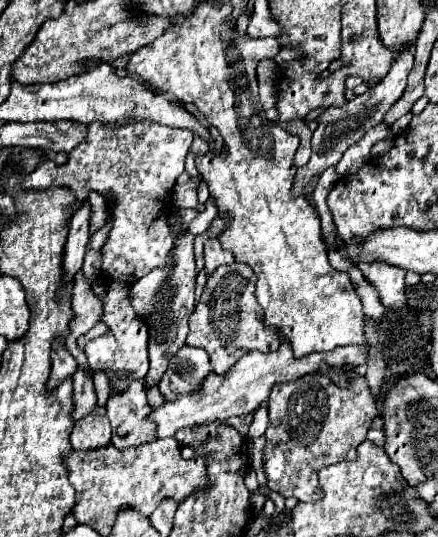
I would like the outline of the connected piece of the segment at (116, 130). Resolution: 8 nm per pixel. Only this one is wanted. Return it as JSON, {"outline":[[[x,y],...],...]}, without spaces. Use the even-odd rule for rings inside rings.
{"outline":[[[128,121],[128,125],[88,125],[88,133],[84,141],[68,153],[66,163],[58,165],[56,161],[44,161],[36,171],[24,177],[24,189],[50,189],[52,185],[64,185],[74,191],[76,201],[72,203],[72,213],[80,209],[82,203],[88,201],[92,191],[108,197],[112,195],[112,227],[108,233],[106,243],[102,245],[102,265],[100,277],[104,279],[108,291],[102,299],[102,323],[108,327],[108,333],[92,339],[86,343],[84,353],[88,357],[88,365],[92,371],[104,371],[108,379],[114,379],[114,389],[126,389],[126,379],[144,379],[148,373],[148,325],[130,305],[130,287],[136,283],[138,277],[144,277],[156,267],[164,267],[172,261],[172,249],[176,247],[176,237],[170,229],[170,215],[174,213],[172,193],[176,179],[184,171],[184,161],[190,151],[194,133],[190,129],[172,129],[166,125],[156,125],[150,121]]]}

